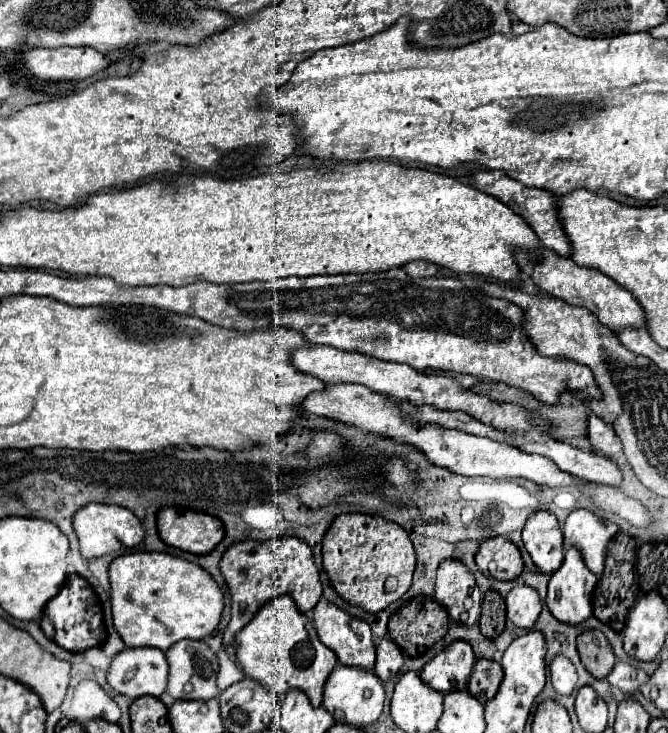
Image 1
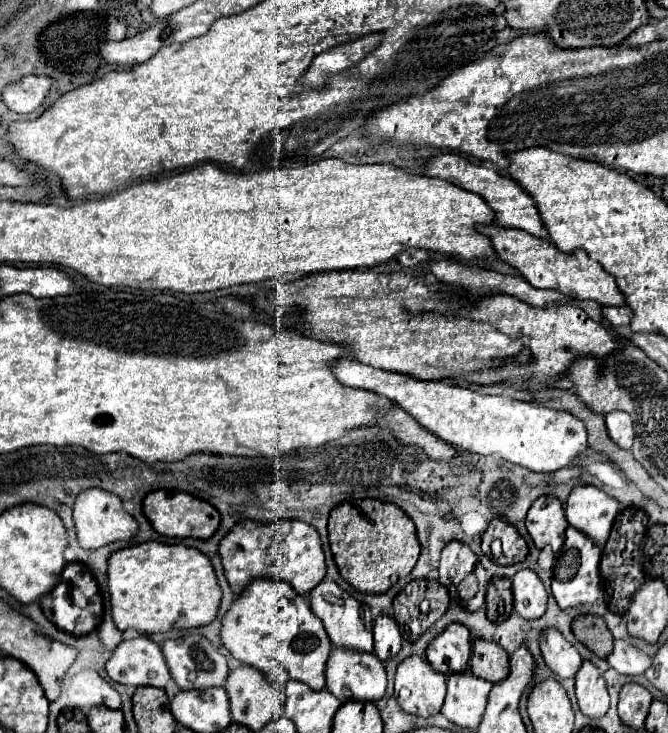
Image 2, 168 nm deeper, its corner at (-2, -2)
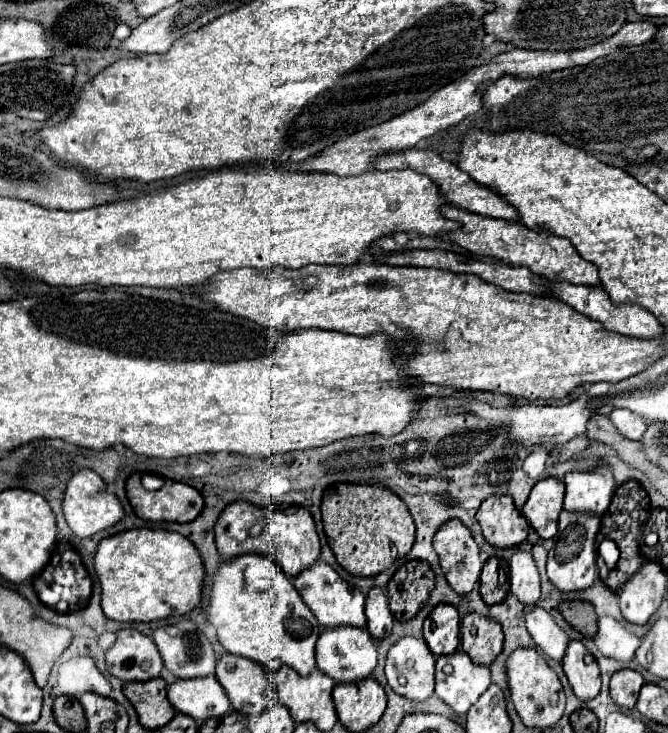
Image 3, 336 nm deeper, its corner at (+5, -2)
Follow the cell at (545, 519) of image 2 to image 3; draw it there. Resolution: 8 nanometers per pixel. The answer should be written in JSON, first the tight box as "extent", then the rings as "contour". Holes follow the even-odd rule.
{"extent":[521,477,565,539],"contour":[[[547,477],[535,483],[525,501],[521,513],[529,521],[529,525],[543,539],[551,539],[557,535],[557,517],[563,509],[565,485],[555,477]]]}

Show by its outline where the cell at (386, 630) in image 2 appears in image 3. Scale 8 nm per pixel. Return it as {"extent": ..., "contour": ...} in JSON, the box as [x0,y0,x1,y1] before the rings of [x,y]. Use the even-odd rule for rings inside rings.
{"extent":[365,587,393,639],"contour":[[[373,587],[367,593],[365,617],[367,617],[367,629],[375,639],[385,637],[385,633],[389,633],[389,629],[393,627],[393,615],[391,615],[385,591],[381,587]]]}

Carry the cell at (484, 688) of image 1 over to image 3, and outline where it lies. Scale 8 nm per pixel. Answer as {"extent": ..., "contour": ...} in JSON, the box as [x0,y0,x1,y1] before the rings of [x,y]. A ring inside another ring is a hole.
{"extent":[461,613,503,665],"contour":[[[467,613],[461,619],[461,647],[477,665],[491,665],[501,653],[503,631],[499,621],[483,613]]]}

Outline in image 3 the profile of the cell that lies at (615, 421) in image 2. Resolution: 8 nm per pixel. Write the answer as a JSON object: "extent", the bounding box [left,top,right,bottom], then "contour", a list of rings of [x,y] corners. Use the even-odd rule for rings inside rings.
{"extent":[609,409,649,441],"contour":[[[615,409],[609,417],[617,425],[617,429],[625,437],[631,437],[633,441],[639,441],[643,437],[643,433],[647,431],[647,427],[649,427],[649,423],[643,417],[639,417],[637,413],[633,413],[629,409]]]}

